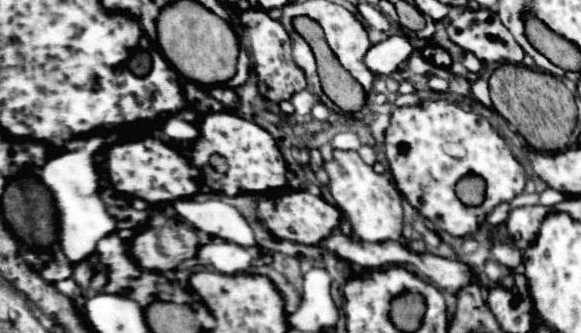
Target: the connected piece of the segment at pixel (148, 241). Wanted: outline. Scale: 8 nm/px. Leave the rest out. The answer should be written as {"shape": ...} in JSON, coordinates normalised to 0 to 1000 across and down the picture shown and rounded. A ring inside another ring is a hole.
{"shape":[[[262,646],[255,670],[238,694],[238,706],[227,718],[224,760],[238,784],[241,802],[258,814],[286,814],[303,808],[317,778],[334,772],[341,754],[341,712],[330,688],[324,688],[313,664],[293,658],[282,646]]]}

